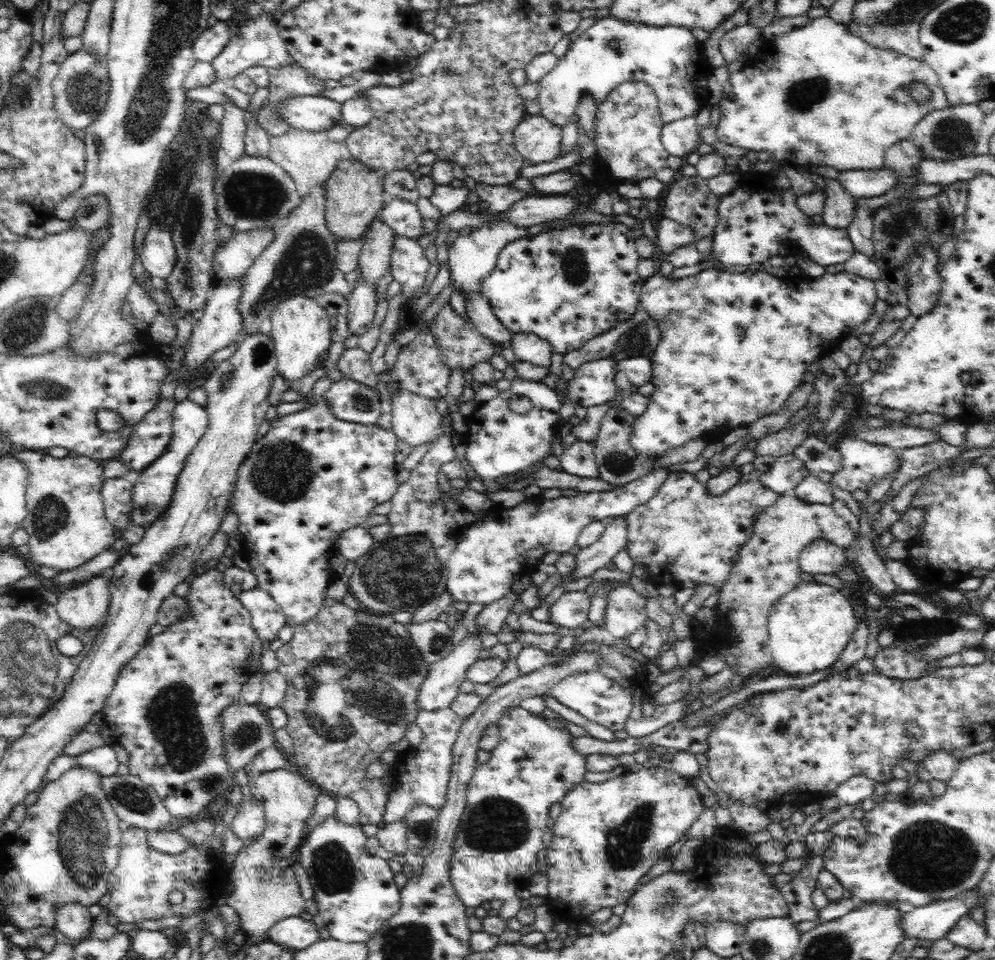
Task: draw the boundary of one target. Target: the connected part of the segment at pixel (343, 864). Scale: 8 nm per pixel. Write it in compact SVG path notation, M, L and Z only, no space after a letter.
M330 816L330 818L326 818L326 822L324 822L324 824L320 824L318 828L314 828L314 832L310 834L310 836L308 836L308 840L306 840L306 846L301 848L301 864L304 867L312 890L314 891L312 900L316 901L320 918L322 918L324 926L326 926L326 930L328 930L330 933L330 937L343 943L366 942L366 940L368 940L368 938L370 938L374 932L378 932L378 928L380 928L382 924L388 920L388 918L392 917L399 910L399 893L401 889L397 887L397 884L394 881L395 876L392 871L390 871L387 861L373 857L370 853L368 853L368 851L366 851L366 849L364 849L367 837L362 833L362 827L363 826L359 823L356 824L356 826L341 824L340 822L337 822L336 816Z

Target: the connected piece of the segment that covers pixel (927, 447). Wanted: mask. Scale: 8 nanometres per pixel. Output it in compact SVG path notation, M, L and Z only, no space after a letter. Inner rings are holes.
M942 440L924 444L924 446L915 446L915 448L900 449L900 470L890 484L888 493L891 492L896 496L910 480L940 469L958 454L960 454L958 447L950 446Z

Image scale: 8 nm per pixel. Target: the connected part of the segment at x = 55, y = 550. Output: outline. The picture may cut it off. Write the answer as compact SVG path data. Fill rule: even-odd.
M17 449L15 456L25 462L29 472L25 494L28 514L21 527L28 533L28 554L25 558L34 570L50 567L56 569L57 574L70 572L74 568L84 566L88 560L111 548L115 541L114 527L106 520L104 505L100 499L100 486L105 478L102 477L102 465L98 461L86 456L75 457L71 454L56 458L46 451L26 449Z

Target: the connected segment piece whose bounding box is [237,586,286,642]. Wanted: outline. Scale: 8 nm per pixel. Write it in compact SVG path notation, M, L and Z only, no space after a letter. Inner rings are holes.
M258 586L237 596L244 608L248 609L258 638L266 642L278 637L278 630L285 624L286 616L274 599Z

